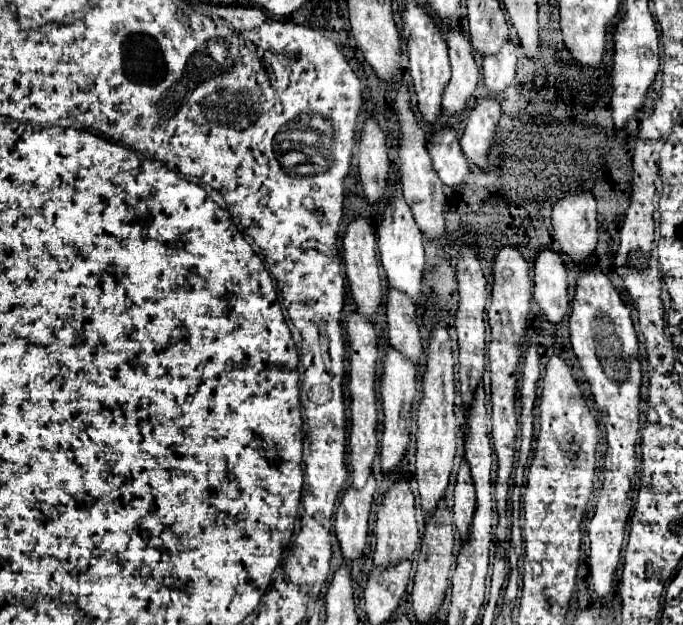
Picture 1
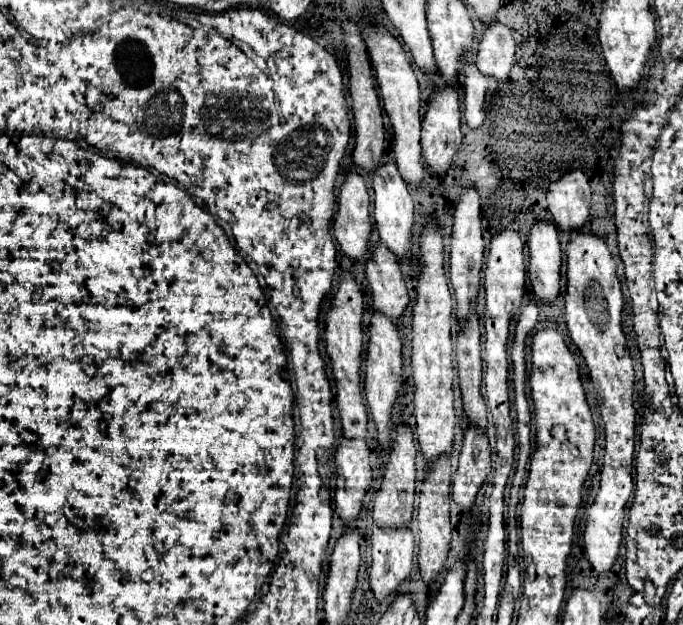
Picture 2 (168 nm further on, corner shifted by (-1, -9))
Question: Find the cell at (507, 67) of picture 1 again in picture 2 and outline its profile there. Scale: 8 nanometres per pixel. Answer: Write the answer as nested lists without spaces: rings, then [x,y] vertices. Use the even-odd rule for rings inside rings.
[[[494,21],[494,25],[482,31],[476,67],[484,75],[494,75],[498,81],[506,81],[514,63],[514,47],[516,43],[510,27]]]

